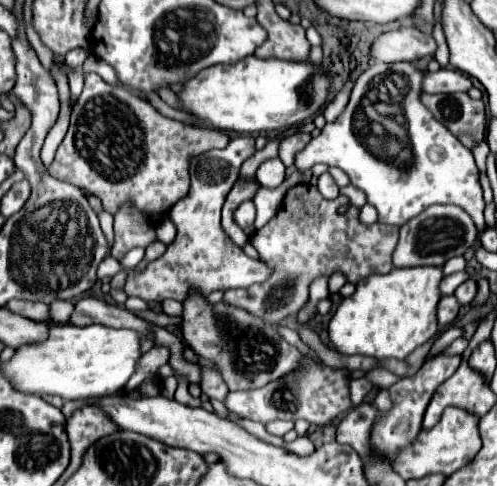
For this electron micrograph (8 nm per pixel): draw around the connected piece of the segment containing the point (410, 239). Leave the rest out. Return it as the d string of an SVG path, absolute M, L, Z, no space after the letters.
M435 204L401 226L401 236L393 252L393 268L443 266L449 258L461 256L477 240L477 230L469 214L453 204Z

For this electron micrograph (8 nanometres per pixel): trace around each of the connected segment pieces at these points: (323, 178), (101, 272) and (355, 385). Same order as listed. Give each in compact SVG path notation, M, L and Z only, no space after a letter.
M327 172L319 176L317 188L319 188L319 192L323 194L323 198L327 198L327 200L333 200L333 198L339 196L339 188L337 188L337 184L333 182L333 178L331 178Z
M107 256L107 258L99 264L97 276L99 276L99 278L105 278L105 276L115 276L119 270L121 270L119 262L117 262L113 256Z
M357 378L357 380L351 380L349 382L349 392L351 392L351 404L353 406L359 406L365 396L371 392L371 382L367 378Z

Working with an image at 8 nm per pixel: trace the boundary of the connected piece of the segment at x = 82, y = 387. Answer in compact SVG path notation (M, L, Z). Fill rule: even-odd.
M53 324L49 338L41 344L27 344L25 348L19 348L15 356L1 364L1 370L7 380L11 380L13 388L19 392L29 394L57 394L63 400L85 400L91 396L107 396L113 392L119 392L127 386L129 378L137 372L137 364L141 360L141 332L137 330L117 330L101 324L91 326L73 326L73 324Z

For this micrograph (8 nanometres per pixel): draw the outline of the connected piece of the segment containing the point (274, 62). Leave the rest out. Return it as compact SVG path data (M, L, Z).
M247 56L235 64L215 64L199 72L199 76L187 80L185 90L179 94L187 112L195 114L199 120L209 122L219 130L233 130L239 134L261 134L261 132L281 132L291 126L303 124L305 120L317 116L329 98L333 76L329 68L313 64L311 60L281 60L281 58L257 58Z

